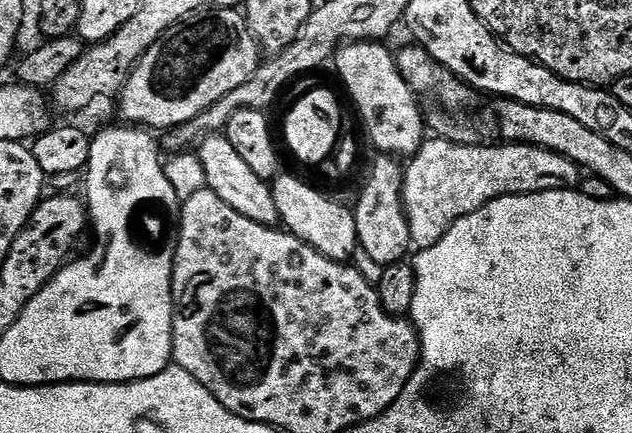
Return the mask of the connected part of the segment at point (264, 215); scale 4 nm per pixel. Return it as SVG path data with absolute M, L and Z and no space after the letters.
M224 134L204 137L195 154L199 162L203 162L203 174L209 191L219 194L219 198L223 198L231 210L239 210L243 218L251 218L251 222L259 222L268 228L277 228L281 224L279 206L275 206L275 194L270 181L259 178L259 174L255 174L255 170L243 162L243 157L235 151L235 146L231 146Z

